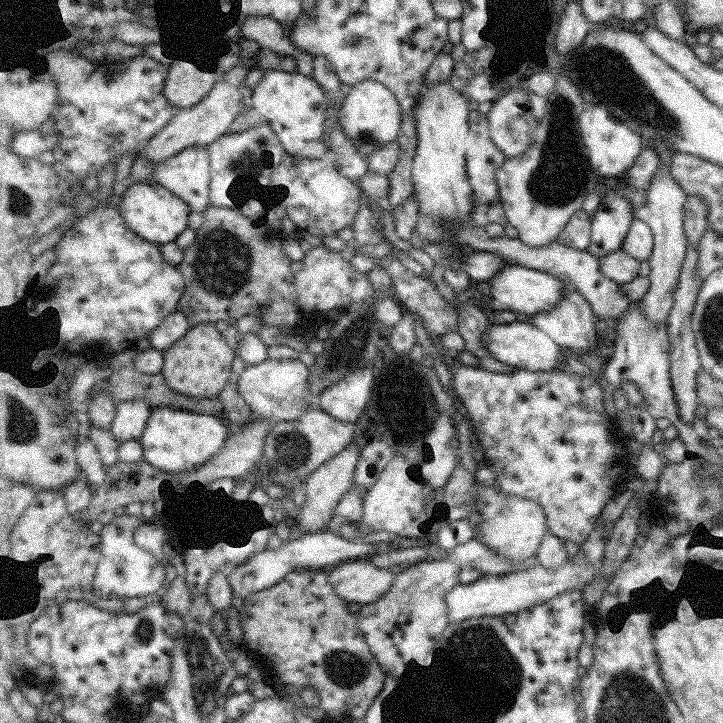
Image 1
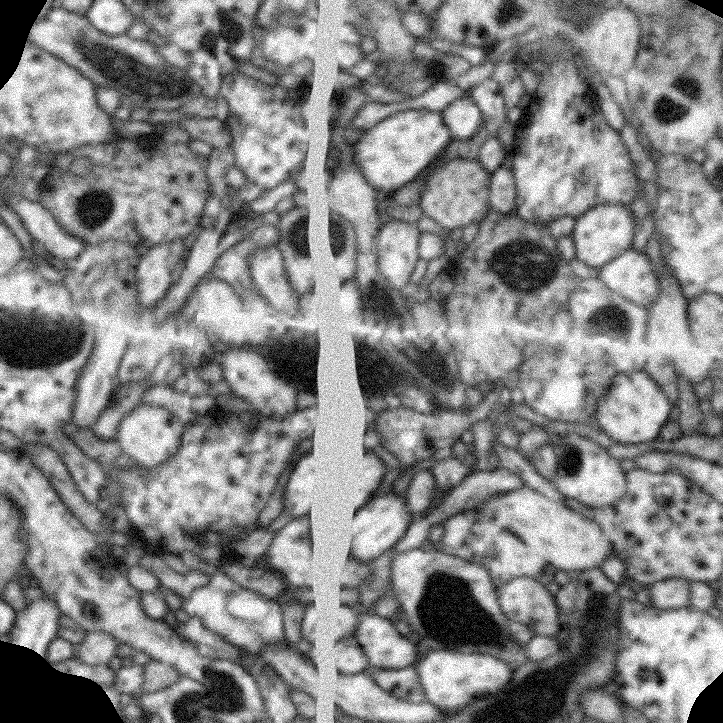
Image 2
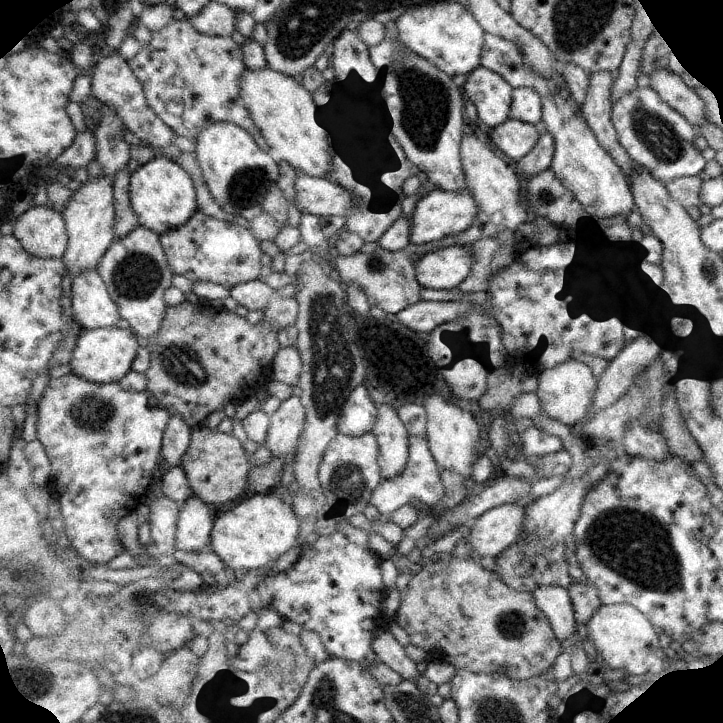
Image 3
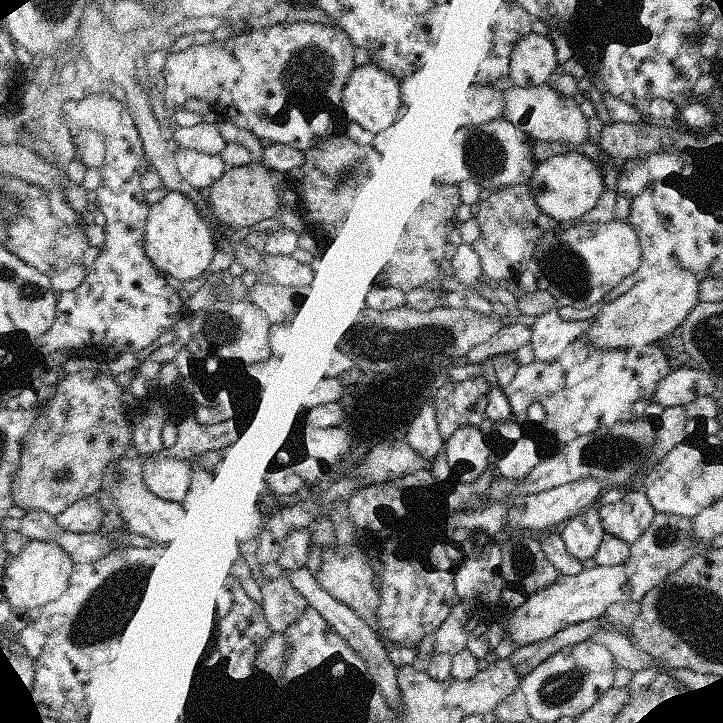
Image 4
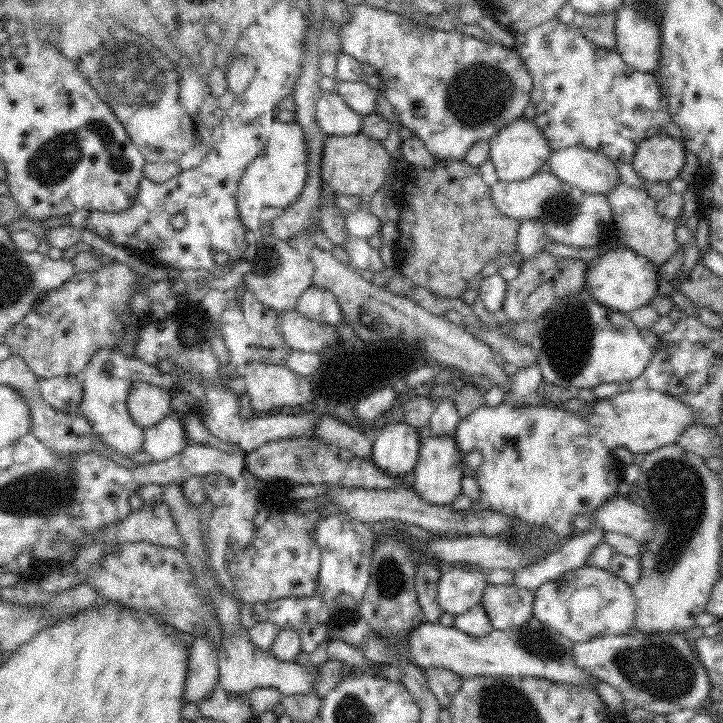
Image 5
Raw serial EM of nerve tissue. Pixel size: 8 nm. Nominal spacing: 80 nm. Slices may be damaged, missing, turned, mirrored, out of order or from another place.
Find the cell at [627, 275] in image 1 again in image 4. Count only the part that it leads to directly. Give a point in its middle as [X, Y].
[583, 536]

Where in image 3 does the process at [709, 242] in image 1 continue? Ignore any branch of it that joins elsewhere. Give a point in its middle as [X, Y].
[598, 109]

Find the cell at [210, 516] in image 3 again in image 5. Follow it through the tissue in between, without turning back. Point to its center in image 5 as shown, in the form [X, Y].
[334, 118]

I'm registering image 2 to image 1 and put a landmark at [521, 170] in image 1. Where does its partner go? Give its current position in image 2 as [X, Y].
[478, 586]

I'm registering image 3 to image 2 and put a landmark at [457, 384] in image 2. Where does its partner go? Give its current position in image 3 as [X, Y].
[313, 299]

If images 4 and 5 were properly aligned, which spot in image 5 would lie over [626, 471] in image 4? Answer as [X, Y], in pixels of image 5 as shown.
[529, 564]

